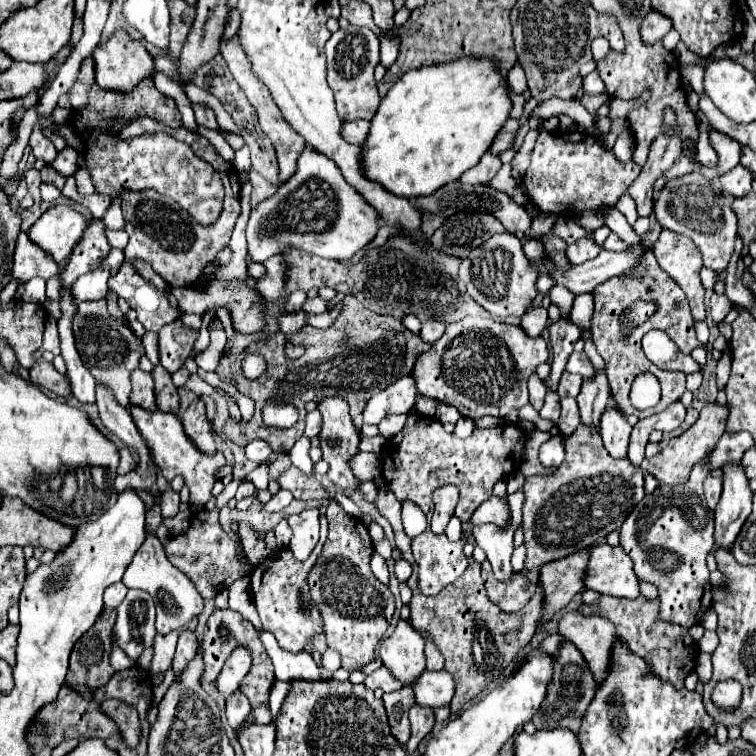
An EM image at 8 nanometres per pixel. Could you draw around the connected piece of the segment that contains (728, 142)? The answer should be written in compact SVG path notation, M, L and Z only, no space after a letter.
M716 129L708 131L708 139L710 139L710 145L714 147L714 151L718 153L718 165L710 168L701 166L700 171L705 177L712 180L715 177L724 175L724 173L732 170L733 167L740 163L741 145L736 143L734 139L728 139L728 135L722 135Z

